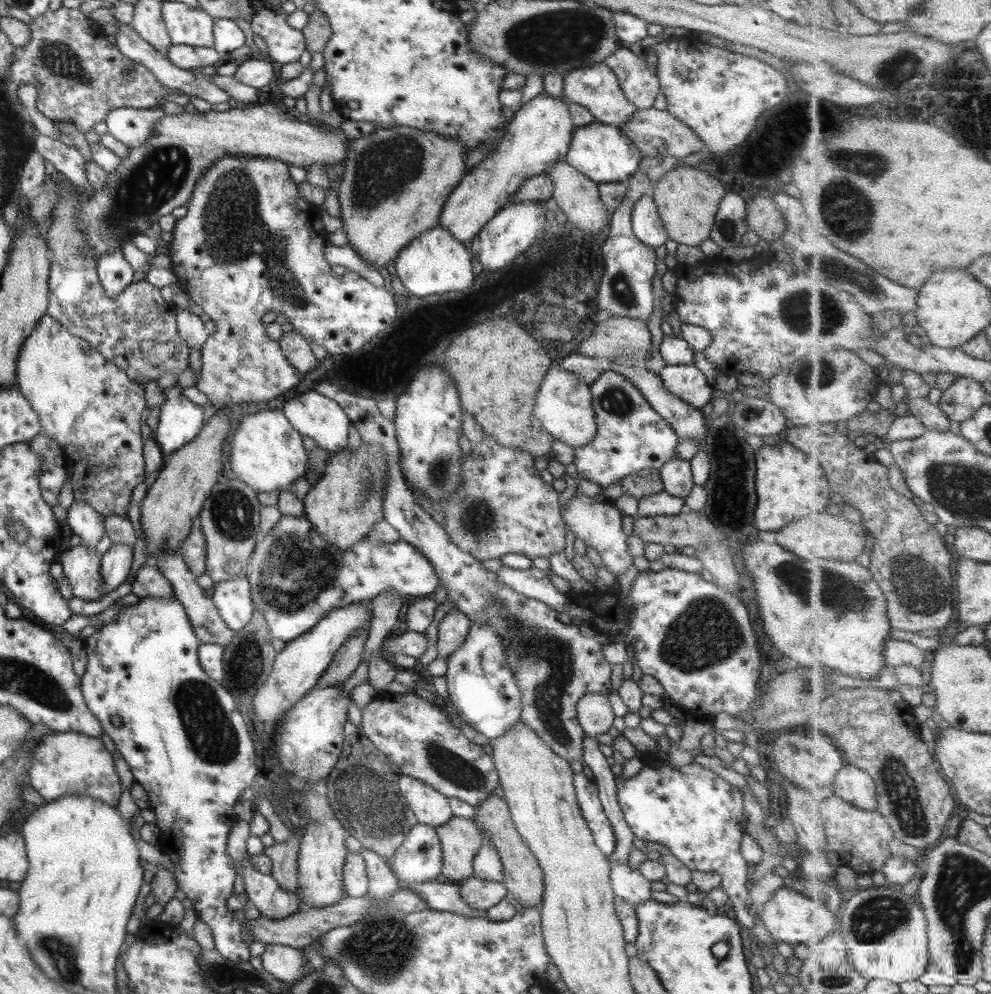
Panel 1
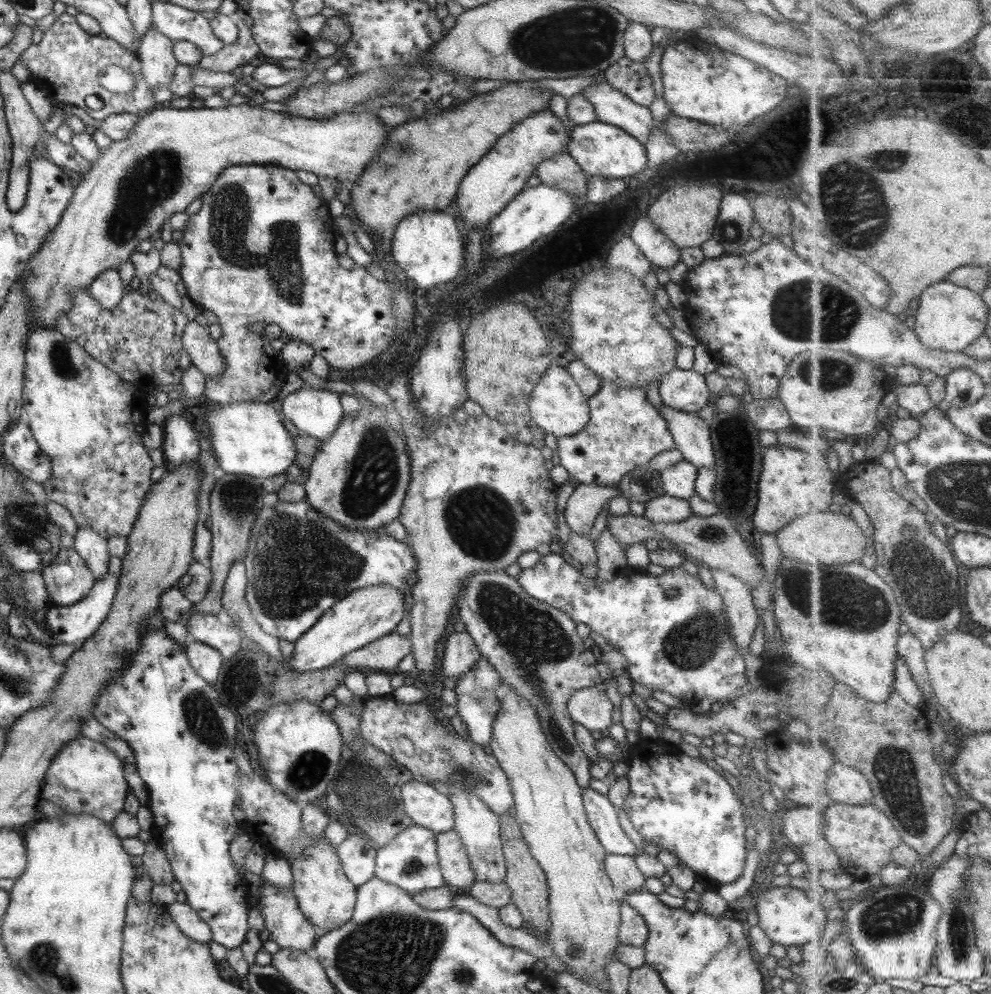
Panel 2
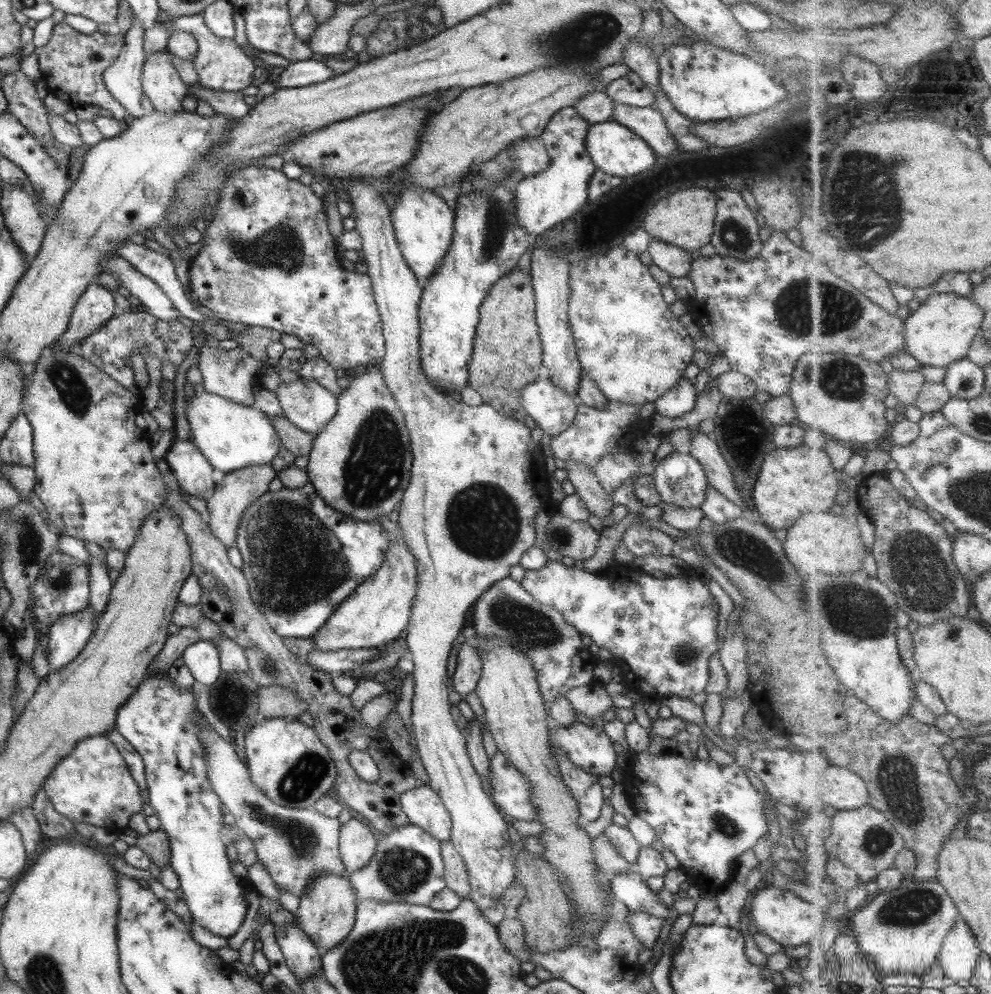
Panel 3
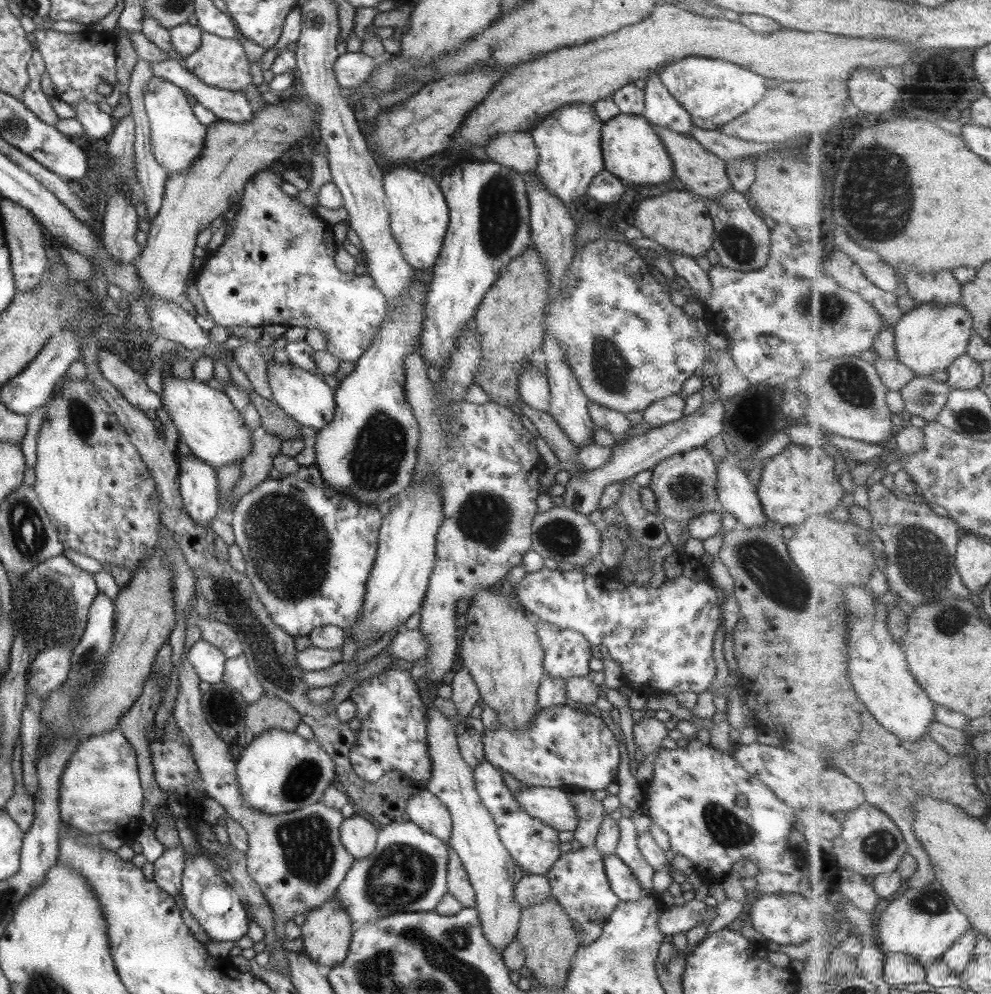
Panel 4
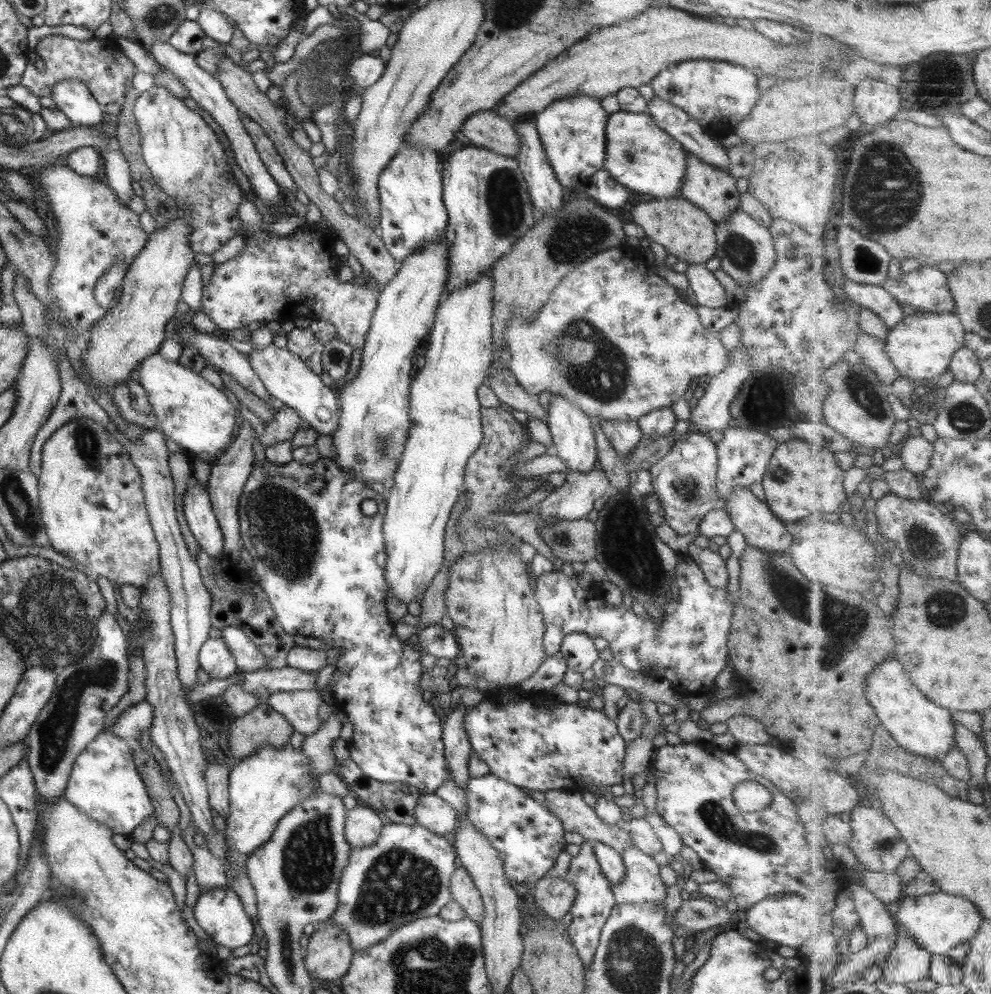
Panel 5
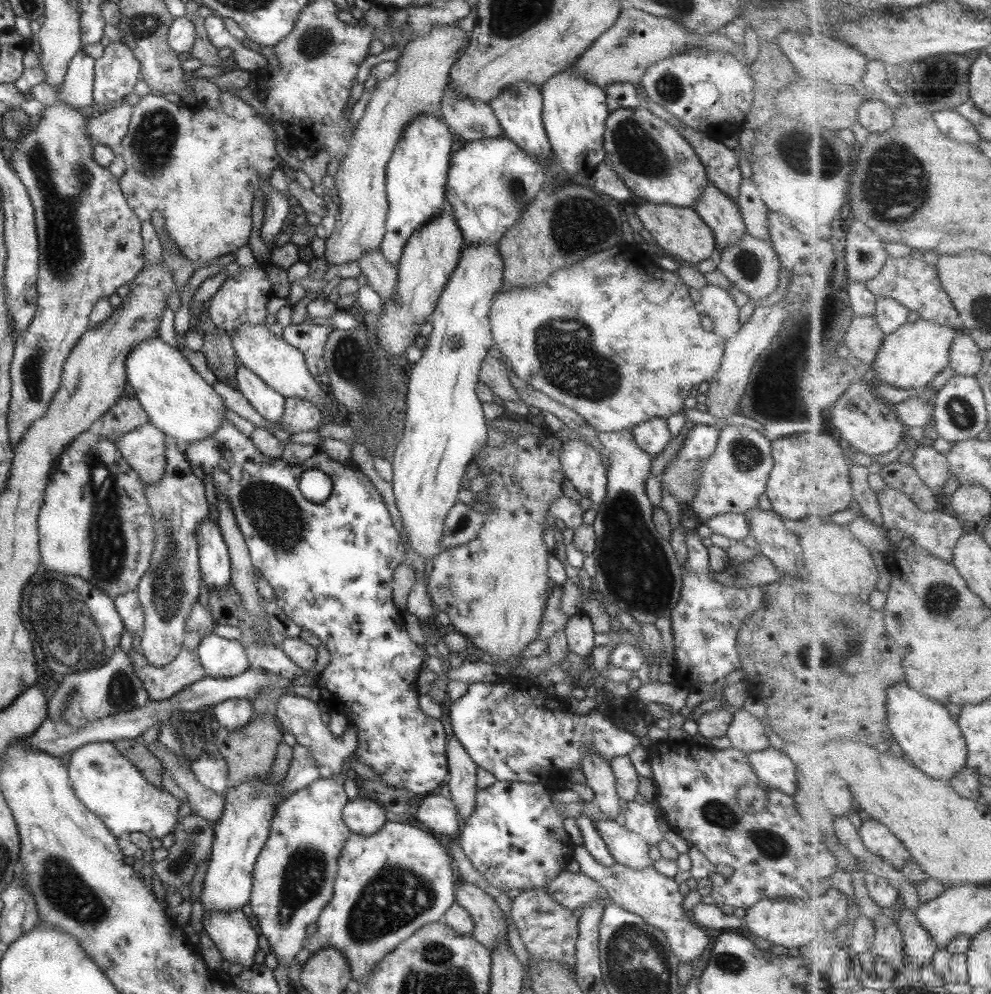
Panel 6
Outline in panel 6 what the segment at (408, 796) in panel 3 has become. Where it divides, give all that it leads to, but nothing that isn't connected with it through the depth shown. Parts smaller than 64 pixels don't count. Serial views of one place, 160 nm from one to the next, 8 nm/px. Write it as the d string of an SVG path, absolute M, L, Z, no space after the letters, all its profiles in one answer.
M440 795L422 798L415 812L415 823L428 832L445 836L453 835L461 828L461 820L453 804Z

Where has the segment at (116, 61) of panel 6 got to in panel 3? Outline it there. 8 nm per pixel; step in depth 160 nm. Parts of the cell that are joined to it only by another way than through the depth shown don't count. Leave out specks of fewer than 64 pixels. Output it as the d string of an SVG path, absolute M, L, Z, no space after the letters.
M64 22L54 24L47 43L34 49L40 80L45 83L47 93L71 106L95 106L101 113L113 117L116 121L127 116L127 109L109 94L101 81L103 70L114 63L123 41L124 37L114 31L105 34L96 30L90 35L84 35Z

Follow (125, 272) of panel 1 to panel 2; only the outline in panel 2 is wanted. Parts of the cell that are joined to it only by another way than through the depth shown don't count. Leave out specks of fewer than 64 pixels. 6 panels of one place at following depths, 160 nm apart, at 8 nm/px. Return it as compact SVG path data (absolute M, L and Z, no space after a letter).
M105 269L95 277L87 290L101 308L113 310L123 297L123 282L117 269Z

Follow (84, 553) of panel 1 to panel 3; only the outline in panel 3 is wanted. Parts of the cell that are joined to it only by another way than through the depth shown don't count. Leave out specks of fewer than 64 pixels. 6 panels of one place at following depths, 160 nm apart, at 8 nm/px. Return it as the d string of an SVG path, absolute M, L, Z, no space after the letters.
M59 550L53 551L47 557L45 565L31 586L32 596L36 598L31 614L37 618L39 626L47 626L63 615L79 612L88 604L88 574L89 570L80 561Z

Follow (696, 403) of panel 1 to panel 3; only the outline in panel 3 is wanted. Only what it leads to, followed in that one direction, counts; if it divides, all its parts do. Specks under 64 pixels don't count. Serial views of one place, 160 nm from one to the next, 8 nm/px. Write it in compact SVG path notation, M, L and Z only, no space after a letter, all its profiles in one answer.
M682 376L667 392L654 400L654 412L667 418L689 414L695 406L695 399L693 383Z

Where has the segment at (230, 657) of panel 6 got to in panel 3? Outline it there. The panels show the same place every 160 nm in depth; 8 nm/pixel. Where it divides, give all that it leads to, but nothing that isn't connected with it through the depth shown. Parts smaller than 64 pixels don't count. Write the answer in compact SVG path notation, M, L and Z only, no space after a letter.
M199 640L190 644L182 652L181 658L194 680L207 687L214 684L222 671L217 648L209 641Z

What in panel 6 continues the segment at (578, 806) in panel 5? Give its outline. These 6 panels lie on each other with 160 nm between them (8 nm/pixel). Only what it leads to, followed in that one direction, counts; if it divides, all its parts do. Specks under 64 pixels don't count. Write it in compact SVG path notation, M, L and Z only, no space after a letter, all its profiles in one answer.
M611 819L596 821L594 824L607 851L617 864L624 864L633 870L652 864L647 855L648 845L641 836L627 831Z

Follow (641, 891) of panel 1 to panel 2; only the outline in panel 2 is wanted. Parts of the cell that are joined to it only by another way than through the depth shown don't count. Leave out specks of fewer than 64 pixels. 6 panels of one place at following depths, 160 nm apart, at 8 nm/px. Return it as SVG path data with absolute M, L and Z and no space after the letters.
M606 854L604 871L615 888L621 892L637 892L642 888L645 877L639 872L634 859L627 855Z

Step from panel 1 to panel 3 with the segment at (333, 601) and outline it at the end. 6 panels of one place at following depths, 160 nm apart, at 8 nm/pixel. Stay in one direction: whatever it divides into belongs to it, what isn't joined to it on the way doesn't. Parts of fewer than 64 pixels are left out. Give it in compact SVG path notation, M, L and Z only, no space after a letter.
M311 483L304 484L301 488L285 488L282 487L279 491L268 491L265 494L257 497L243 513L240 523L237 527L235 546L238 548L242 556L242 564L240 572L248 582L248 593L253 601L253 604L259 609L264 621L271 627L271 630L281 637L293 637L299 639L310 638L315 634L315 631L327 620L327 617L333 612L333 609L345 598L349 596L353 589L361 584L361 581L367 580L373 576L377 569L381 567L381 562L384 559L384 552L390 543L389 535L381 527L379 522L355 520L329 508L324 500L314 491Z

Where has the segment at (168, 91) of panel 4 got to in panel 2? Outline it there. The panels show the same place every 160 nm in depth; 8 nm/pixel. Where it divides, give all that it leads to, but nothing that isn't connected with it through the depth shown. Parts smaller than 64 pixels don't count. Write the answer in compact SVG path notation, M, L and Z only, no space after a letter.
M151 24L147 27L147 30L144 30L139 41L140 43L135 55L140 60L141 80L143 80L145 84L149 86L149 90L153 92L161 87L168 88L173 69L178 63L172 53L172 40L158 33Z

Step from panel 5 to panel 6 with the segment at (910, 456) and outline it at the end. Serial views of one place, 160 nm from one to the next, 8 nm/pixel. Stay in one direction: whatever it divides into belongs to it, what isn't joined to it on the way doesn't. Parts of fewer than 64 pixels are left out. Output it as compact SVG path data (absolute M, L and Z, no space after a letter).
M919 445L912 456L912 465L919 473L919 476L930 486L940 501L943 492L943 486L951 480L953 475L948 467L946 455L935 450L933 447L923 447Z

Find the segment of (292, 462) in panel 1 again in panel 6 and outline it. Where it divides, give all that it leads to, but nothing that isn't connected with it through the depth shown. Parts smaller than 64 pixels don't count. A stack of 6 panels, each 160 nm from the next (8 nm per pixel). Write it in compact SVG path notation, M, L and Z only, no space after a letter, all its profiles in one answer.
M158 338L142 340L131 350L125 359L125 376L149 423L180 445L213 435L225 420L228 408L222 398L193 370L181 351Z

